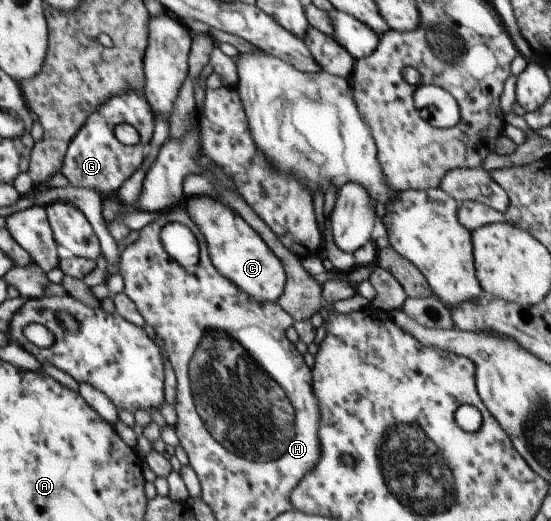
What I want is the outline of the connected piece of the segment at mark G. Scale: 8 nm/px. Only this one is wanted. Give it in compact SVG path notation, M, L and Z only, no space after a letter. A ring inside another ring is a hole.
M121 90L89 114L66 149L61 172L72 186L97 190L103 198L116 195L123 183L141 167L154 130L154 114L144 94L139 96L133 90ZM122 123L133 126L139 134L139 142L134 146L125 146L117 140L115 128Z

